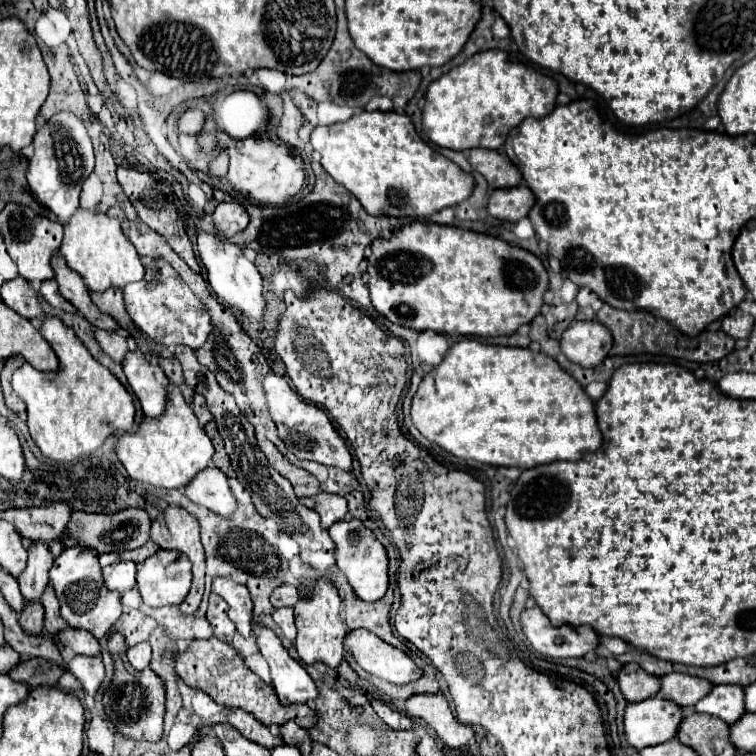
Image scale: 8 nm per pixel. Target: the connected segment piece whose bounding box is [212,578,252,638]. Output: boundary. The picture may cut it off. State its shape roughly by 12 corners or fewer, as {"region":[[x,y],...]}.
{"region":[[226,578],[212,592],[228,602],[228,618],[248,638],[252,598],[246,586]]}

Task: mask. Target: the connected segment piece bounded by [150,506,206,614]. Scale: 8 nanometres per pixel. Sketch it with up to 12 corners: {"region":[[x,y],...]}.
{"region":[[168,506],[150,540],[192,562],[192,588],[180,604],[194,614],[204,594],[200,526],[184,508]]}

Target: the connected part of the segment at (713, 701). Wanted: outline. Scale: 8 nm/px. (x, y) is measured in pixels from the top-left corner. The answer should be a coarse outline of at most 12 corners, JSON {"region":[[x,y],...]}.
{"region":[[714,686],[694,710],[734,724],[742,686]]}

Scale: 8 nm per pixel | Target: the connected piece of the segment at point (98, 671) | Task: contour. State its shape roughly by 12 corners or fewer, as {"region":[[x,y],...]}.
{"region":[[74,656],[68,662],[88,696],[104,682],[100,658]]}

